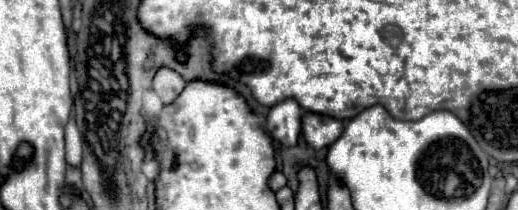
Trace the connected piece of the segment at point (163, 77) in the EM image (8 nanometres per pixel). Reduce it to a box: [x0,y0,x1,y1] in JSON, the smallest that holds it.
[153,68,185,104]

